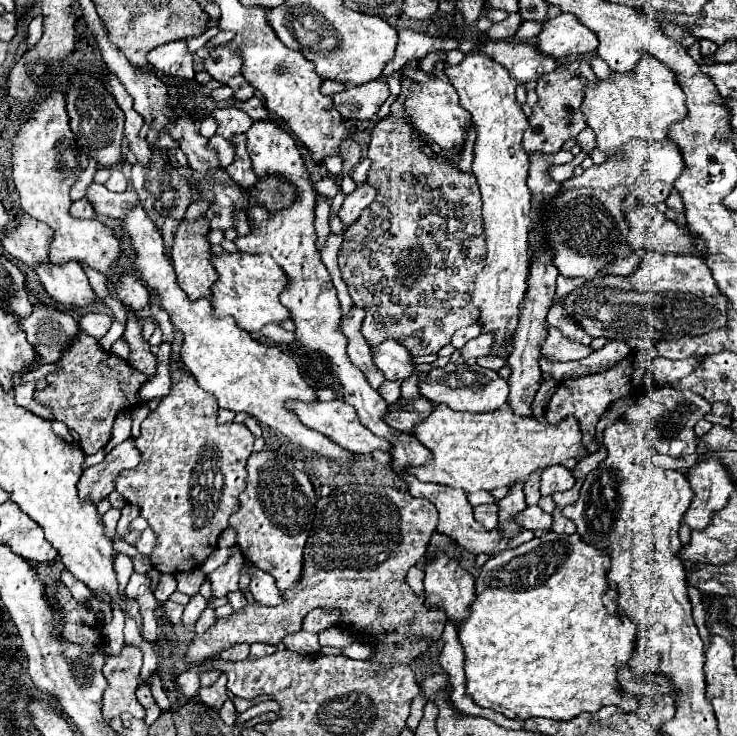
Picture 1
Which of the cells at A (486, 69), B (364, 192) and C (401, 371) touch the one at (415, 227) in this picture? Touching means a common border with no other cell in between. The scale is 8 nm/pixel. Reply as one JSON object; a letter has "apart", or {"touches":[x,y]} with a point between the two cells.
{"A":{"touches":[485,245]},"B":{"touches":[368,205]},"C":{"touches":[396,342]}}

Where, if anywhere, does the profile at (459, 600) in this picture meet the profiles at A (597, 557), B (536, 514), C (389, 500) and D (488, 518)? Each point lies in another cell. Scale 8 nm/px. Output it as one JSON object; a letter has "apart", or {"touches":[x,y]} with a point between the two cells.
{"A":{"touches":[472,603]},"B":"apart","C":{"touches":[432,609]},"D":"apart"}

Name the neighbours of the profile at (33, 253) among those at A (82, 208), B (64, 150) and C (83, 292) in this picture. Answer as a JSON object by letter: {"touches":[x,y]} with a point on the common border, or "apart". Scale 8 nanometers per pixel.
{"A":"apart","B":{"touches":[48,226]},"C":{"touches":[41,264]}}

